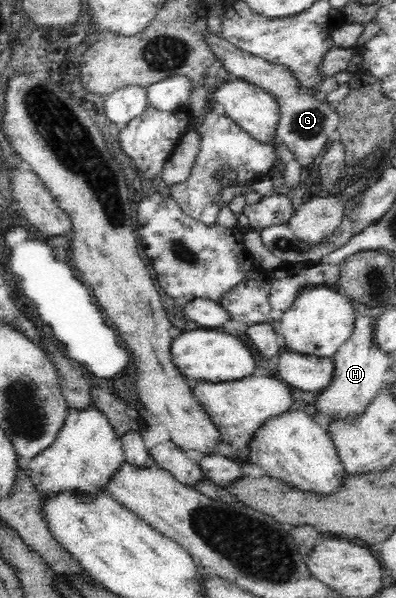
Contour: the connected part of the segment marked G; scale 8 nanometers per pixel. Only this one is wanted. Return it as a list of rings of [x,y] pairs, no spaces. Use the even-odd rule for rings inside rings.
[[[208,30],[208,47],[214,50],[216,60],[220,61],[221,65],[229,72],[229,78],[251,83],[273,95],[281,111],[277,140],[291,151],[296,162],[306,172],[313,170],[314,159],[324,151],[330,135],[337,130],[339,125],[338,112],[330,107],[330,103],[326,101],[326,95],[320,95],[320,92],[316,92],[314,88],[302,88],[300,78],[292,68],[280,64],[280,62],[272,63],[242,51],[210,30]]]

